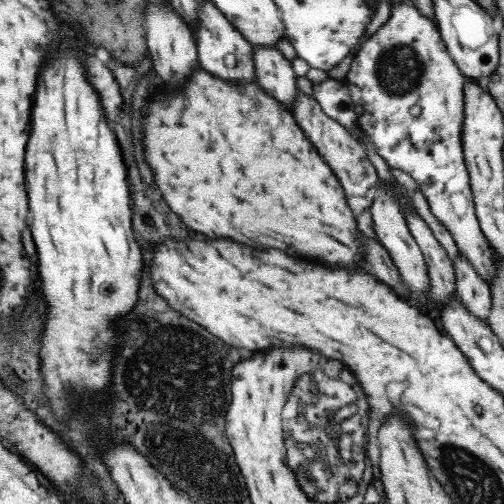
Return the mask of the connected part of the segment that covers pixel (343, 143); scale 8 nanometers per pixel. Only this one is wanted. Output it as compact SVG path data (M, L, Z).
M301 93L297 95L294 115L297 124L303 129L305 136L312 141L313 147L317 149L321 157L327 161L332 173L338 178L343 186L344 196L347 200L348 208L355 215L360 215L369 208L376 192L379 177L376 176L374 166L365 154L364 145L355 139L347 129L335 120L323 114L319 103L311 96Z

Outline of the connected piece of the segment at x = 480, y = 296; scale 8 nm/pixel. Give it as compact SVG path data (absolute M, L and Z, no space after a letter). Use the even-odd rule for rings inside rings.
M457 253L452 262L455 278L455 291L461 299L463 307L476 318L486 318L490 312L491 292L489 285L477 275L473 265L465 259L465 255Z

